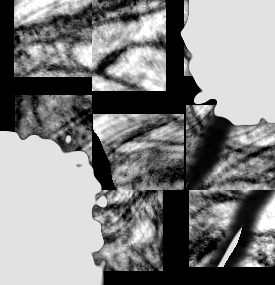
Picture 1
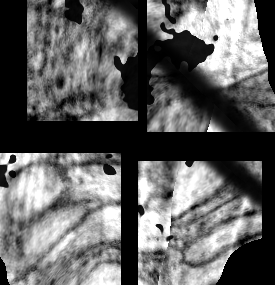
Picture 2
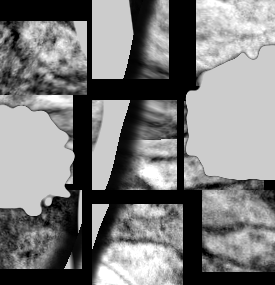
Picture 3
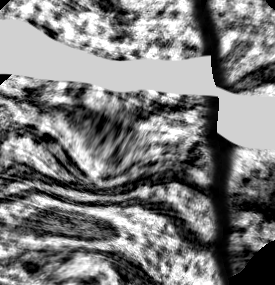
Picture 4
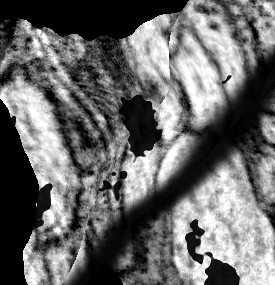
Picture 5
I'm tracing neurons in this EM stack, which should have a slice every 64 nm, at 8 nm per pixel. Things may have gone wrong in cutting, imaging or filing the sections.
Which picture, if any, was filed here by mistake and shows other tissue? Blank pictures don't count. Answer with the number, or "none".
4

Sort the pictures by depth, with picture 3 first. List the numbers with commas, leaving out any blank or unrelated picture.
3, 5, 1, 2

